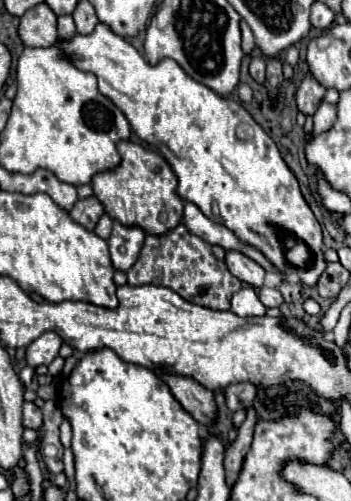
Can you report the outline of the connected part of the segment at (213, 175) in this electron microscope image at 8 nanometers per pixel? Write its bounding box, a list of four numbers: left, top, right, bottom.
[62,23,326,287]

